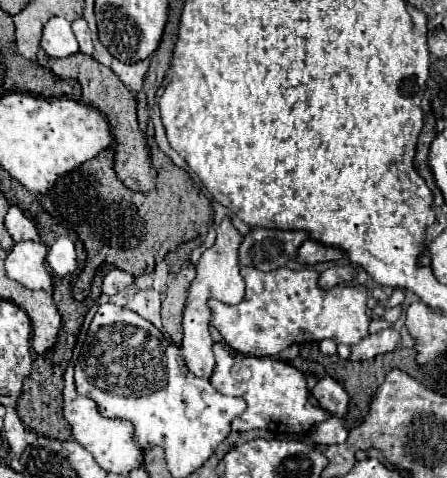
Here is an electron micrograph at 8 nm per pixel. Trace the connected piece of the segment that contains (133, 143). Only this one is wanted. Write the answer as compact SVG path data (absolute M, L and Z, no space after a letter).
M41 49L37 53L37 63L51 69L61 79L77 79L81 83L81 89L83 89L83 99L81 101L91 105L91 107L97 107L107 117L107 121L111 125L113 139L115 139L115 165L113 165L113 169L117 173L117 177L133 191L147 193L147 191L155 189L157 173L151 165L149 147L145 143L145 137L143 137L143 133L137 125L135 97L119 81L119 77L109 67L103 67L93 57L85 57L83 53L75 53L75 55L69 55L65 59L53 59L53 57L47 57L47 53Z

